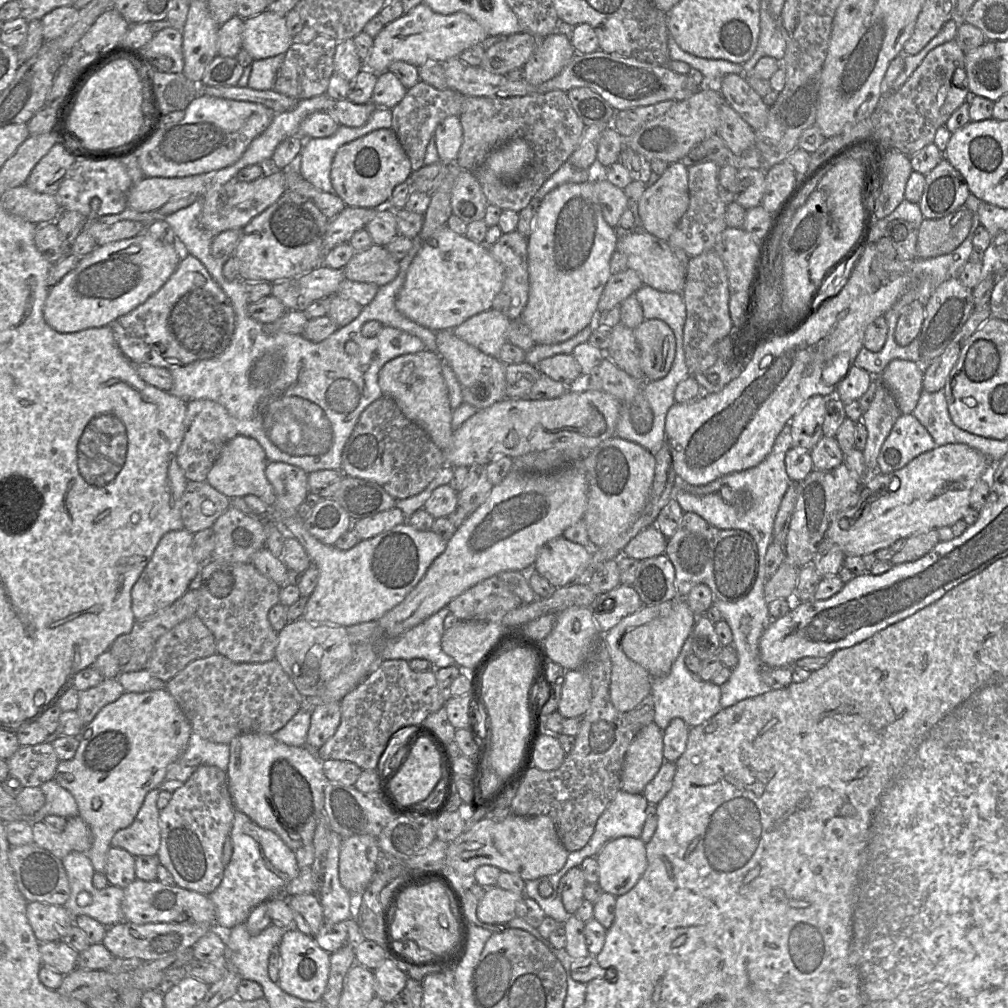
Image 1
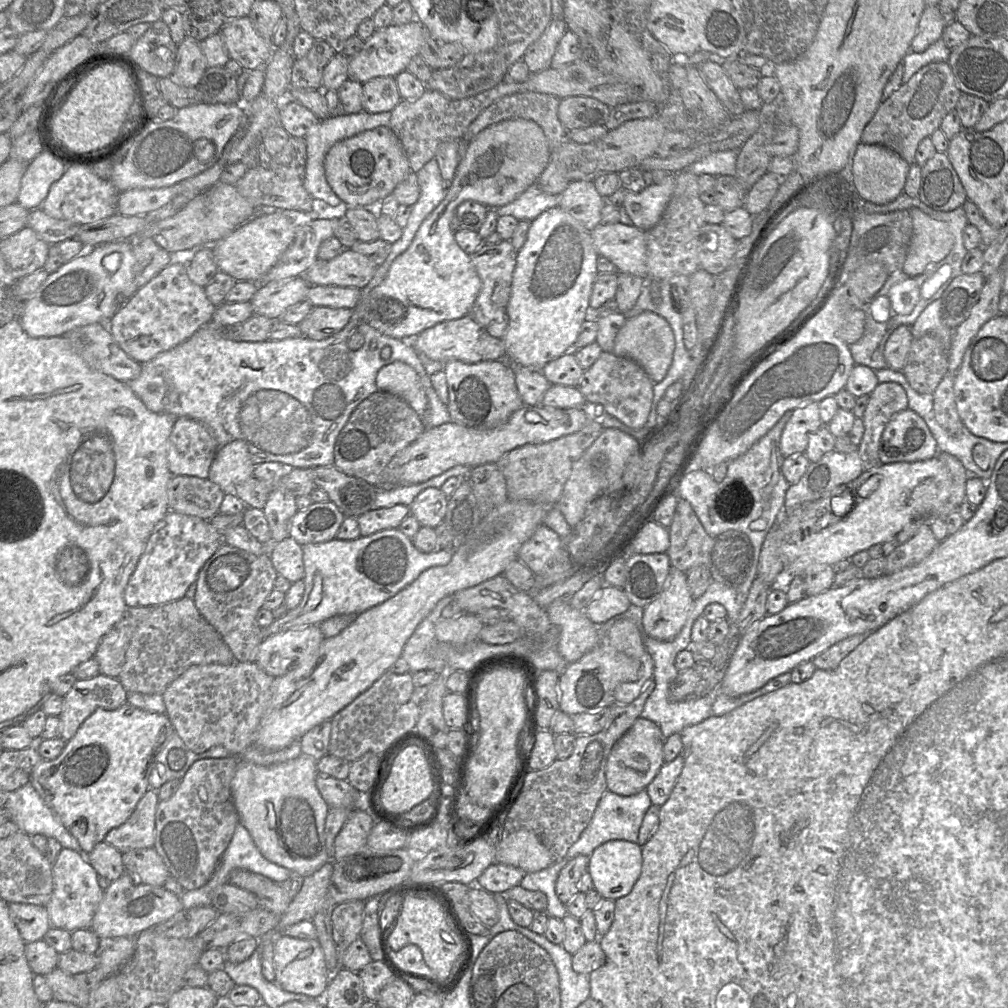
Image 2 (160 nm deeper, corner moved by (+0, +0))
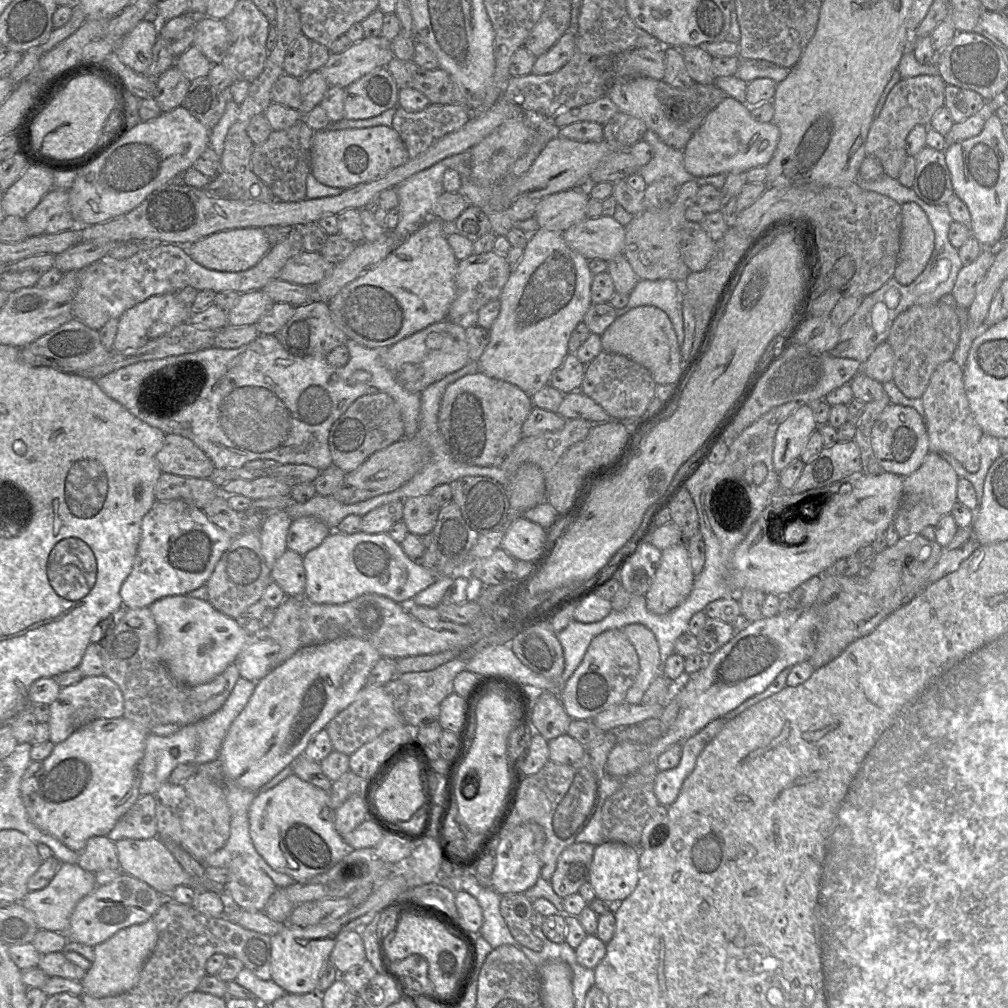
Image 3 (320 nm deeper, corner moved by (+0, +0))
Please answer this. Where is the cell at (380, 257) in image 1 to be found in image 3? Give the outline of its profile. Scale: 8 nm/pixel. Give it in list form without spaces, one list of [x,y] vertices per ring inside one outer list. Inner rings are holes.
[[[302,250],[290,258],[278,274],[277,279],[299,285],[314,286],[333,268],[319,252]]]

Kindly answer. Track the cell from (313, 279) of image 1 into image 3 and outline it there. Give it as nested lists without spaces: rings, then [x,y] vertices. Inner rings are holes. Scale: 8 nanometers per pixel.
[[[262,290],[240,294],[238,302],[228,313],[229,326],[255,325],[272,307],[274,301]]]

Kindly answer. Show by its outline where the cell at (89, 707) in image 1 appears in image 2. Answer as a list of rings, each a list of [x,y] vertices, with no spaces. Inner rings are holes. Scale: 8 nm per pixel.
[[[98,674],[93,678],[77,680],[64,696],[63,709],[58,716],[61,724],[59,737],[68,742],[97,708],[116,710],[124,703],[127,703],[127,692],[117,677]]]

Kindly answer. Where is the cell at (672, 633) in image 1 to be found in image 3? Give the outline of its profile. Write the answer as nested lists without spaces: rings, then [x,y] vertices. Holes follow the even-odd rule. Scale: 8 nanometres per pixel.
[[[683,542],[661,551],[654,580],[646,593],[647,609],[665,614],[679,606],[694,584],[687,545]]]

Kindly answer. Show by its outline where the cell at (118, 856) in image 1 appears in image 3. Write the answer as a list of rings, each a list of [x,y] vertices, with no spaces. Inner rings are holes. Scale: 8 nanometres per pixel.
[[[93,836],[86,841],[77,863],[82,869],[96,873],[101,870],[120,868],[115,843],[107,836]]]

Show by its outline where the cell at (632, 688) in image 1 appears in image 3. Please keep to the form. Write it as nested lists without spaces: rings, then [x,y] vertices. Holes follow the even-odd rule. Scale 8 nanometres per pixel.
[[[634,623],[621,629],[634,646],[640,669],[633,685],[628,689],[624,702],[640,704],[652,680],[659,675],[660,652],[654,633],[646,626]]]

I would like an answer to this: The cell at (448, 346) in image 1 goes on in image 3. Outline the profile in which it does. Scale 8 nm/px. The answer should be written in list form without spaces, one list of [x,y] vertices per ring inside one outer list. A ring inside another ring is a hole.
[[[467,374],[447,386],[438,425],[451,457],[468,466],[497,466],[522,439],[522,425],[534,405],[519,387],[485,375]]]

